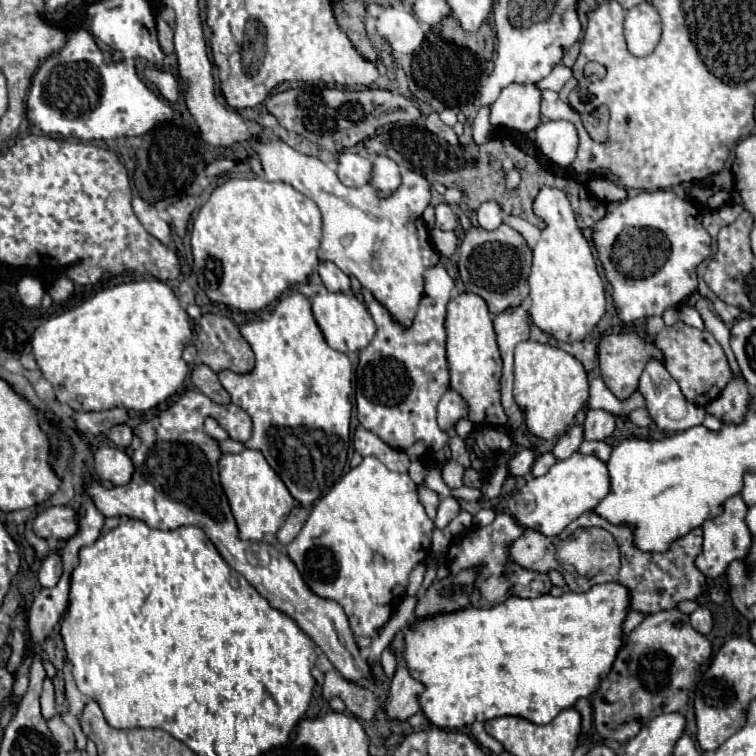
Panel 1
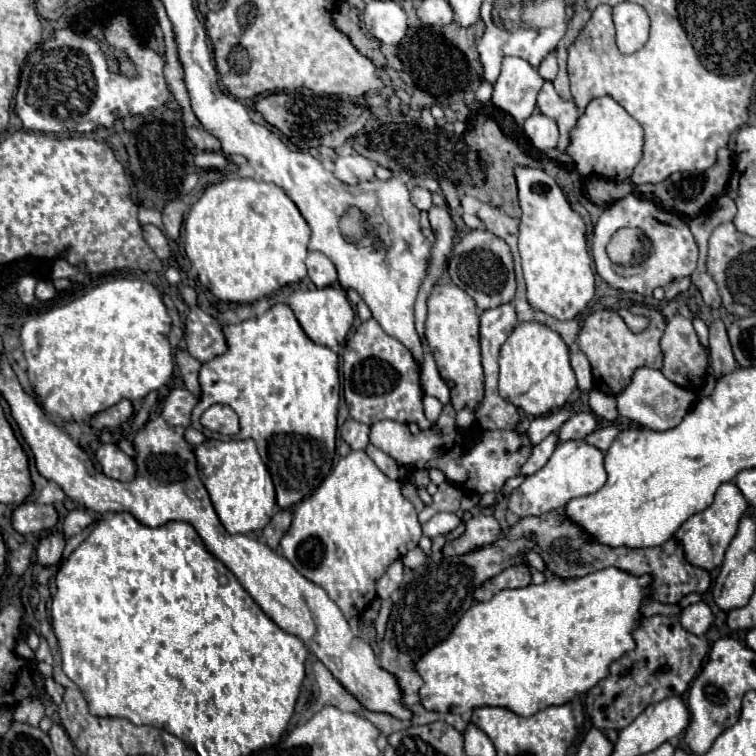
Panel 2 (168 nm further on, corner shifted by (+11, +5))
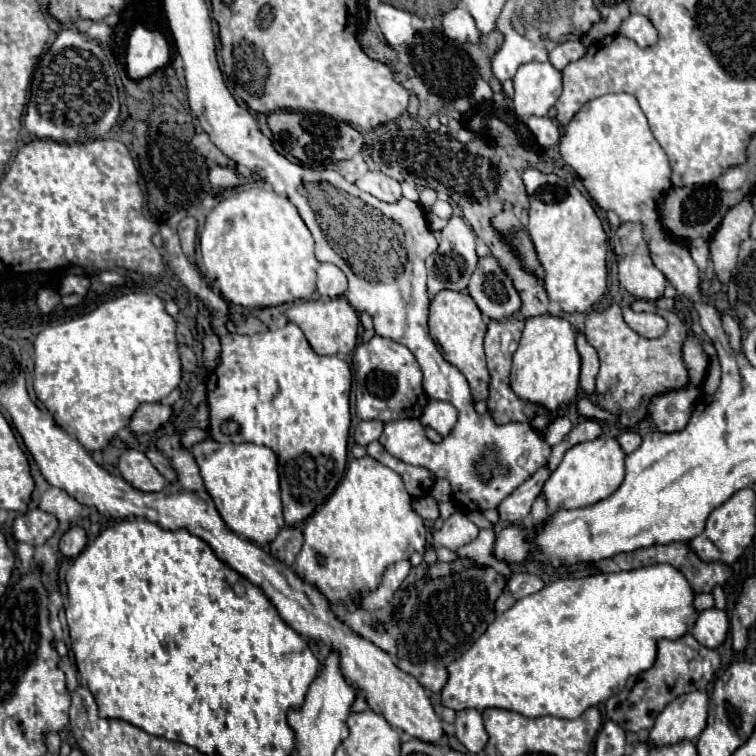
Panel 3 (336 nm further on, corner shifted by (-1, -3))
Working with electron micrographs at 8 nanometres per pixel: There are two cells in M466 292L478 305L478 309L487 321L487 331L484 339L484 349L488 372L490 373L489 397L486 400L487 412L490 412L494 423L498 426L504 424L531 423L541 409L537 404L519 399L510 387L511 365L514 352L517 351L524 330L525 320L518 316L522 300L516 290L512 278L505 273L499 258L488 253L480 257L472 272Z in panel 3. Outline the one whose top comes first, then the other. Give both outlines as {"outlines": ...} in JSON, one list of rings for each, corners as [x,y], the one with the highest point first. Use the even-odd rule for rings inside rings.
{"outlines":[[[[491,253],[479,258],[466,292],[488,320],[504,320],[519,315],[522,305],[520,294],[499,258]]],[[[515,315],[504,320],[488,320],[484,339],[484,349],[488,372],[490,373],[489,397],[486,400],[487,412],[490,412],[494,423],[498,426],[504,424],[531,423],[541,409],[537,404],[519,399],[510,387],[511,365],[514,352],[517,351],[524,330],[525,320]]]]}

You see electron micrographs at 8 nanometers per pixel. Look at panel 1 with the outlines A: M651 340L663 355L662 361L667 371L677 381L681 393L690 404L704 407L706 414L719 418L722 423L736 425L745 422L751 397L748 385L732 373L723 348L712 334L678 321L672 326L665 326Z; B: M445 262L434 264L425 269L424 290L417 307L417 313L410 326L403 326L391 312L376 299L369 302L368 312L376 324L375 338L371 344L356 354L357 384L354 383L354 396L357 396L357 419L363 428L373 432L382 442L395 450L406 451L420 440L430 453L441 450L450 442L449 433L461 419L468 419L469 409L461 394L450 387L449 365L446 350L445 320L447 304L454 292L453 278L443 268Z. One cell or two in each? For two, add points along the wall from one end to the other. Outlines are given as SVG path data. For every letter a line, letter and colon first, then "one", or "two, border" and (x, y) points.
A: two, border (735, 374), (718, 395), (704, 407)
B: two, border (449, 386), (440, 397), (436, 407), (437, 424), (447, 433)

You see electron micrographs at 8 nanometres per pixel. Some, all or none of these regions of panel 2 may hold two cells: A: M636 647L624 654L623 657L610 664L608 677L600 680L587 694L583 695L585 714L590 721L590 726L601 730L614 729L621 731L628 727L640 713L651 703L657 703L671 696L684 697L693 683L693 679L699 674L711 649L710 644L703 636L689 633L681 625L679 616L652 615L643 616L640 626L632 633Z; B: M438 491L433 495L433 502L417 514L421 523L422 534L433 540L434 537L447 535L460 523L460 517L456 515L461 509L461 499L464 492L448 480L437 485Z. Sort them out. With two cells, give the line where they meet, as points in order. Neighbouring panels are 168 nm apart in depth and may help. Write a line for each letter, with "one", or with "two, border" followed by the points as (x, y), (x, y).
A: one
B: two, border (455, 513), (451, 511), (436, 512), (421, 524)

